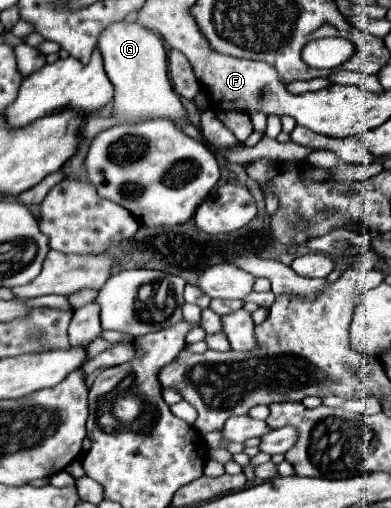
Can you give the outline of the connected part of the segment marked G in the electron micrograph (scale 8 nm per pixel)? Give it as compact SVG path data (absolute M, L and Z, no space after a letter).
M113 22L99 36L99 48L105 60L105 72L115 90L115 116L123 124L135 124L147 118L171 118L177 126L187 118L179 96L175 94L167 76L167 56L159 34L141 26L139 22Z

